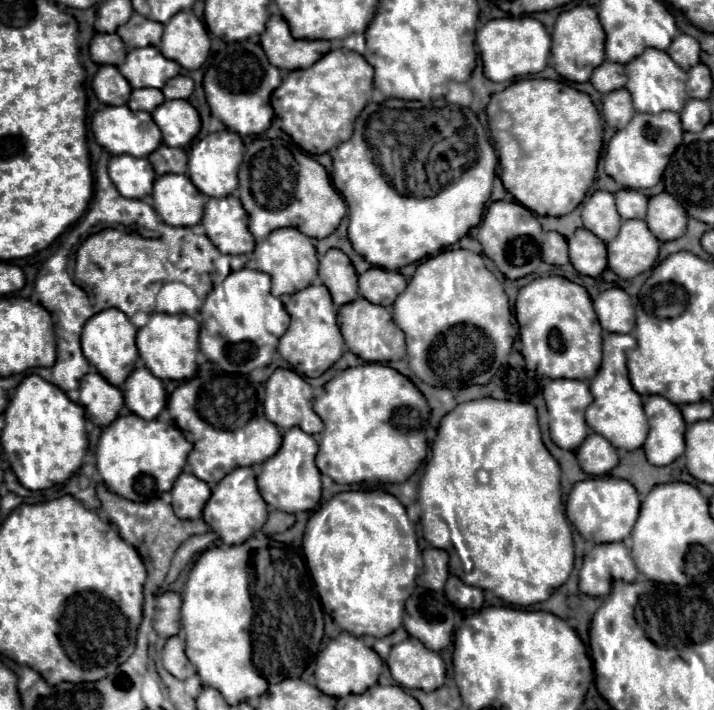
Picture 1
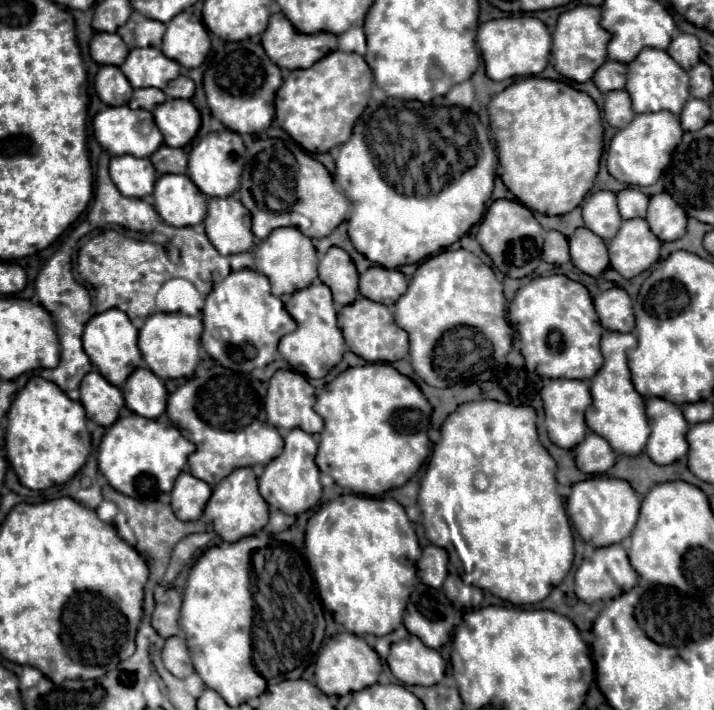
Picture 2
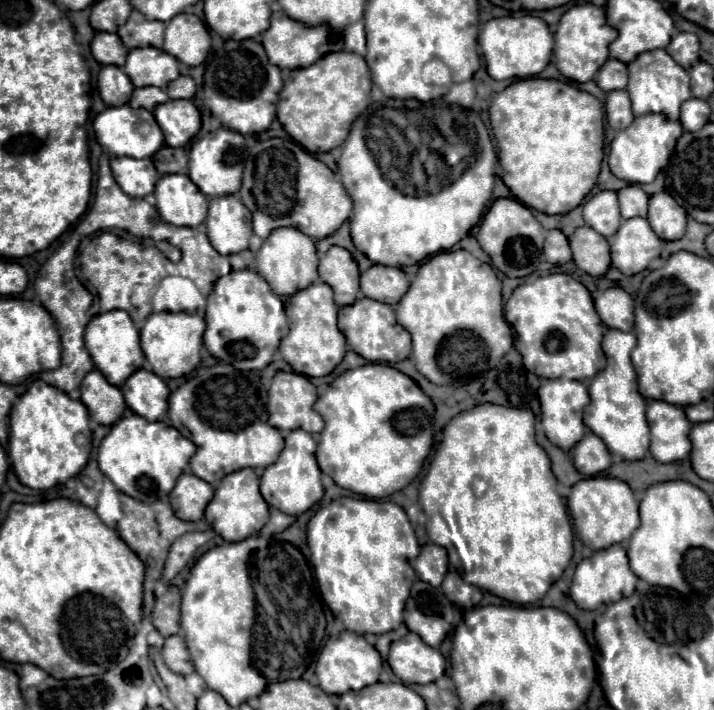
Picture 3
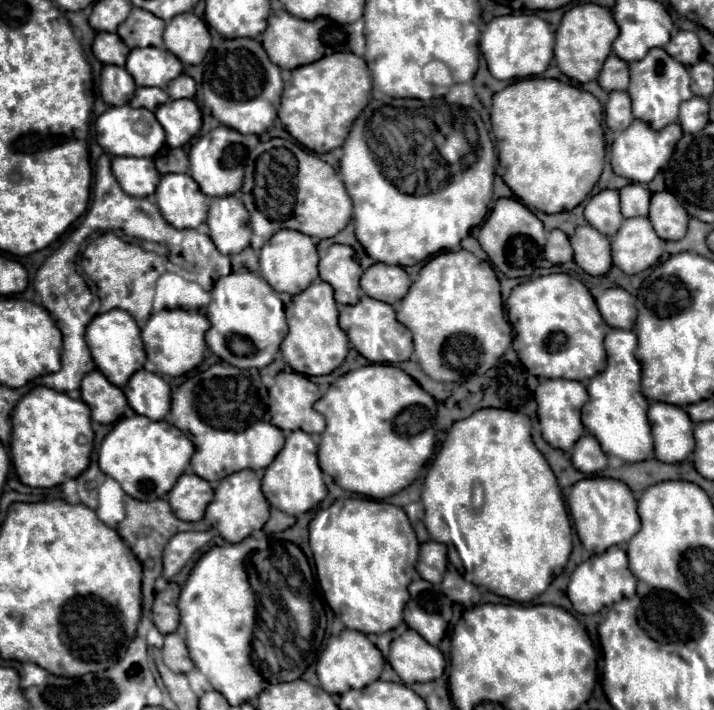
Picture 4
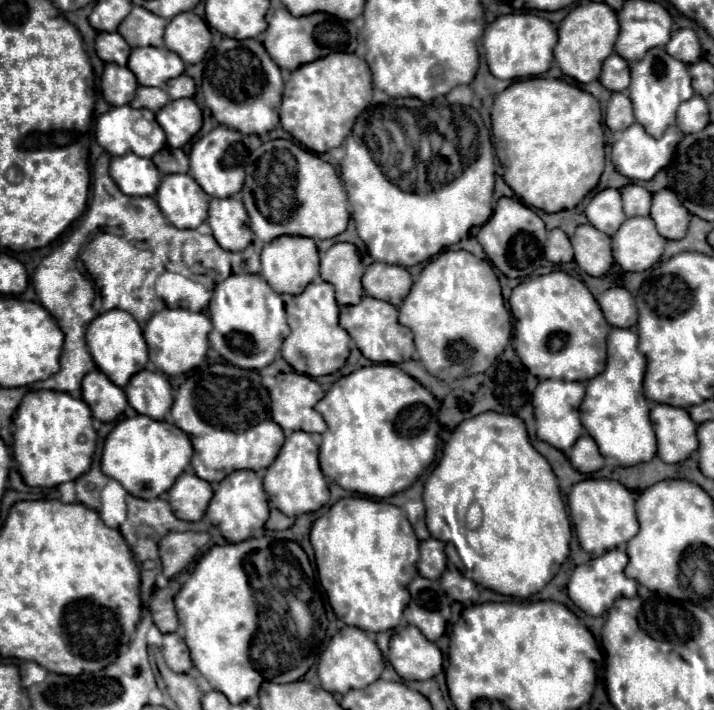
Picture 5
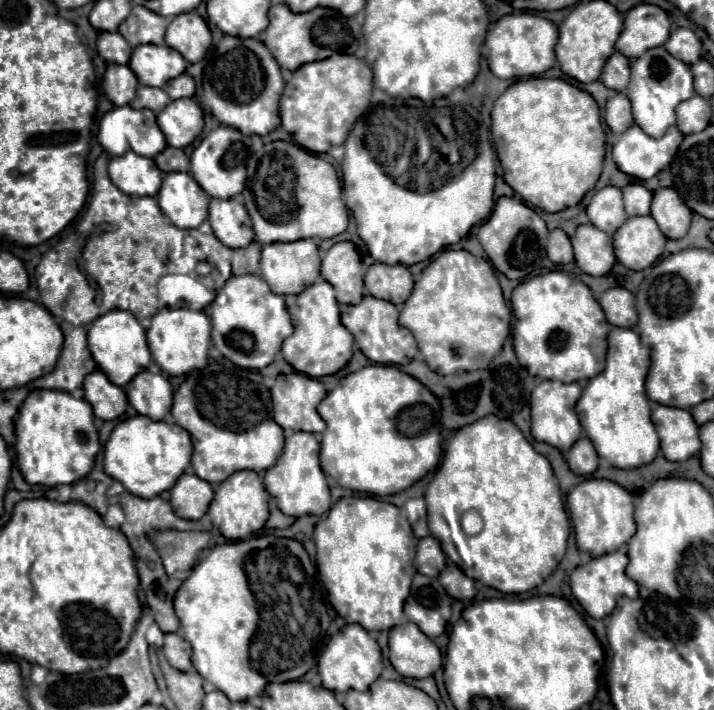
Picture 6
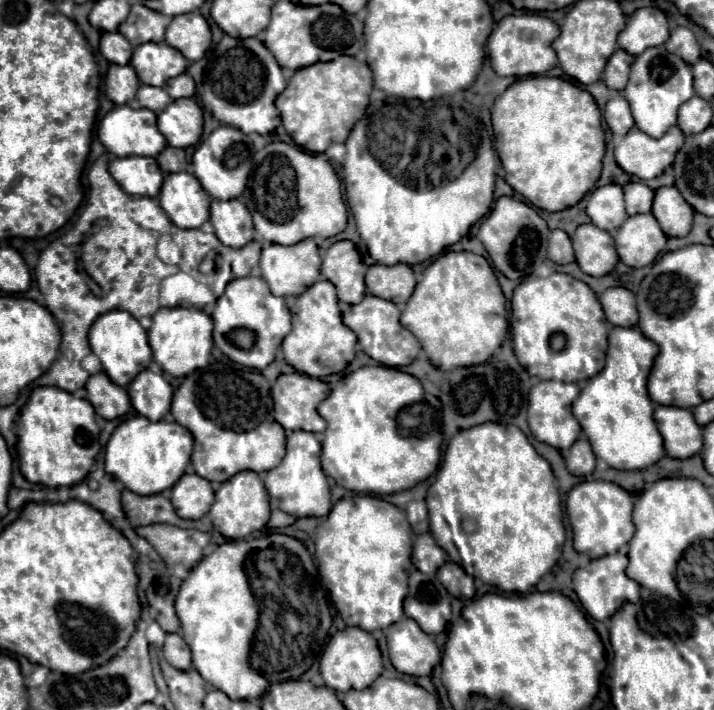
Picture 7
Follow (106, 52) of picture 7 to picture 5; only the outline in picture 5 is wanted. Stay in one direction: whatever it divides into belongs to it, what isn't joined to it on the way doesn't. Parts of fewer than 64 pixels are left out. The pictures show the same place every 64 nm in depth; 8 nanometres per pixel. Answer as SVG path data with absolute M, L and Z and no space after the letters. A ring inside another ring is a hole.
M100 32L96 38L96 54L104 62L126 66L130 50L132 48L126 44L126 40L118 32Z

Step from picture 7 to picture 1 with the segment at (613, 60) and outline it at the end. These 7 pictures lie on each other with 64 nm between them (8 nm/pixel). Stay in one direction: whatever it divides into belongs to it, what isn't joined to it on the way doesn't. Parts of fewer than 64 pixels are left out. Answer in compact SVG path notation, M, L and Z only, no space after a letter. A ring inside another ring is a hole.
M604 62L604 64L600 64L600 68L596 68L592 72L590 82L602 94L608 94L612 90L624 88L624 84L626 84L624 66L622 64L614 64L614 62Z

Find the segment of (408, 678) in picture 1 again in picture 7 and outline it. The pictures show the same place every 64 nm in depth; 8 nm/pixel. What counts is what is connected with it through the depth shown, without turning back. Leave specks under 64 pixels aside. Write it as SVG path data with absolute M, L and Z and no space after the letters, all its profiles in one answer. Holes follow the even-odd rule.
M404 618L386 630L392 666L410 676L430 676L440 664L440 650L434 638L420 630L412 618Z

